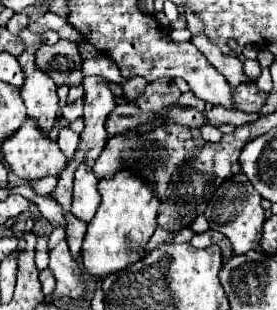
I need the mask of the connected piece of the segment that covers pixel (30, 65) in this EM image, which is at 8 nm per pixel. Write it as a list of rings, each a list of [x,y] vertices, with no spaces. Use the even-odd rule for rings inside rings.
[[[22,28],[18,36],[24,42],[24,52],[18,56],[18,62],[26,74],[22,84],[22,100],[26,104],[28,116],[38,120],[38,126],[44,134],[48,134],[54,126],[54,118],[58,116],[58,94],[56,84],[44,70],[36,66],[36,50],[44,44],[44,32],[32,32],[30,28]]]

